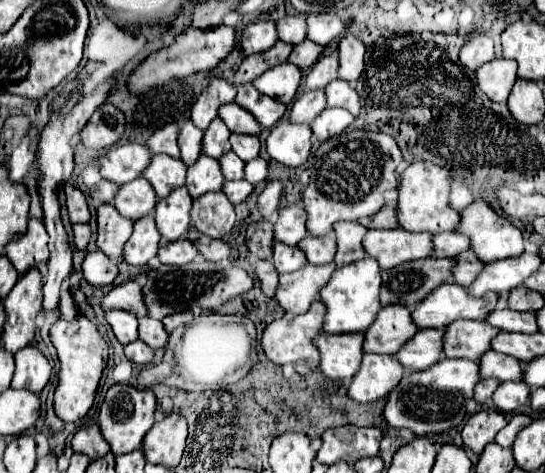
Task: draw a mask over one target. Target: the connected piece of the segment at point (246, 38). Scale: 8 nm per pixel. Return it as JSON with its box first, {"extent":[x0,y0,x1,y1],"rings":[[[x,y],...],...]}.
{"extent":[239,22,277,56],"rings":[[[251,22],[245,26],[245,30],[239,38],[239,46],[241,46],[243,56],[265,52],[275,42],[277,42],[277,32],[275,32],[273,22]]]}

